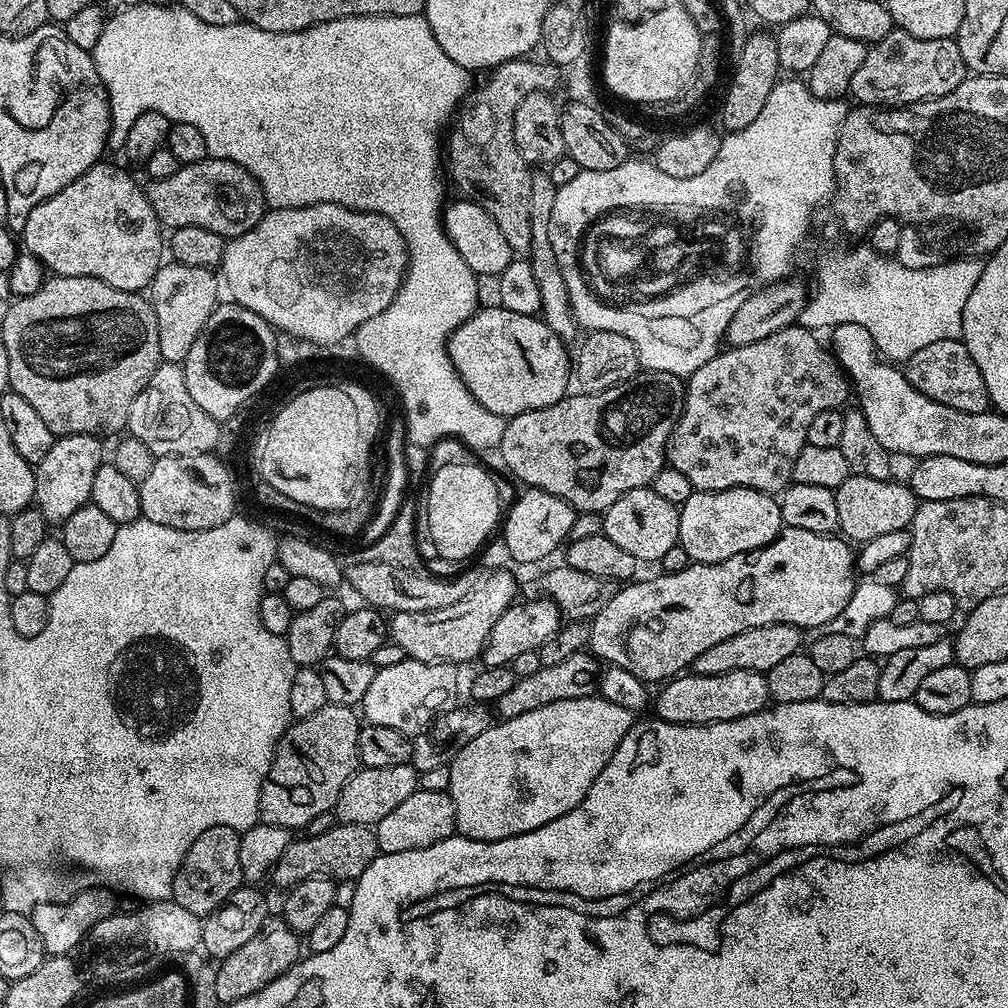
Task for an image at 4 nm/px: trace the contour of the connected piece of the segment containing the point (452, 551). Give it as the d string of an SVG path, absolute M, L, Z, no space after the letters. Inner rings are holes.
M473 462L468 468L445 469L443 474L436 476L436 481L427 481L428 501L423 501L422 506L429 515L430 535L434 538L435 549L442 559L454 559L468 562L472 555L487 542L492 536L492 531L497 531L502 520L500 506L500 489L497 481L492 481L492 476L480 464Z

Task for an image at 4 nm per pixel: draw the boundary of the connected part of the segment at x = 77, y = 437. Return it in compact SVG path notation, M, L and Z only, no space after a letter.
M70 434L53 439L46 458L34 466L36 474L36 495L34 506L46 517L49 525L62 526L74 510L89 503L94 490L94 474L100 464L105 463L105 441L90 434Z

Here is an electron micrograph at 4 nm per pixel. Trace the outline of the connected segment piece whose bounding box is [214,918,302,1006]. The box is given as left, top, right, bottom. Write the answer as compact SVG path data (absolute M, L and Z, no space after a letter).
M269 918L246 946L239 947L216 964L214 982L221 1005L231 1006L242 998L250 998L250 994L258 994L258 990L274 982L274 978L286 974L286 970L299 964L301 959L301 937L282 918Z

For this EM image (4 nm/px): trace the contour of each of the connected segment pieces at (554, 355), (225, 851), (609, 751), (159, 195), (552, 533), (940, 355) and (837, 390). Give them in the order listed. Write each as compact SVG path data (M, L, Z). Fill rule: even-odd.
M493 306L493 308L481 307L470 319L462 322L462 326L458 326L458 330L452 332L452 337L448 340L448 357L454 366L454 370L462 378L462 382L468 387L470 394L478 403L486 406L486 410L490 410L494 414L511 418L530 410L542 410L546 406L554 406L554 402L564 399L569 391L568 380L570 384L570 348L568 352L568 347L569 345L561 340L558 334L554 334L554 330L550 330L550 326L546 326L546 322L539 315L514 314L514 310L506 310L499 306Z
M210 826L206 834L198 834L172 883L172 899L176 904L201 918L222 906L242 884L238 862L239 845L240 832L230 826Z
M599 694L570 698L566 702L550 702L550 706L538 706L538 710L530 710L530 714L518 714L518 718L493 723L486 730L482 730L482 734L478 734L478 738L474 738L474 742L462 746L462 750L458 750L458 754L452 759L450 786L447 793L454 802L456 832L461 836L469 836L472 840L501 840L518 834L526 834L530 830L538 830L538 826L546 826L546 822L554 822L554 818L562 818L562 814L574 810L574 806L578 806L578 802L582 802L582 798L586 798L586 790L590 790L594 778L598 778L598 774L602 774L602 766L606 766L606 762L610 762L614 750L618 750L622 738L626 738L633 723L634 714L631 710L618 706L617 703L610 702Z
M209 158L182 164L170 178L151 181L146 195L156 217L165 229L202 226L225 238L246 234L264 217L266 205L258 182L245 168L229 160Z
M525 487L517 495L514 506L507 509L503 517L504 548L518 563L536 564L539 560L546 559L556 547L559 549L568 540L577 515L576 509L571 508L565 500L546 494L544 490Z
M963 339L933 342L923 350L918 350L909 360L903 361L902 371L905 378L926 398L942 406L950 406L959 412L987 412L990 408L986 382L982 382L982 370L970 358L970 350Z
M799 326L783 328L758 342L750 342L750 346L725 347L717 352L714 358L710 358L710 362L706 362L706 366L698 366L698 370L694 370L694 374L687 377L684 409L680 411L680 417L677 418L674 430L668 439L666 460L671 468L679 470L684 477L690 478L695 491L721 492L731 488L753 488L759 492L779 494L788 487L792 479L794 458L808 443L810 422L813 421L815 416L822 414L822 410L830 410L831 408L840 408L847 405L849 403L849 401L847 402L848 396L850 400L850 381L844 369L840 367L840 363L837 362L831 351L825 345L824 348L820 345L820 340L816 336L819 335L815 331Z

